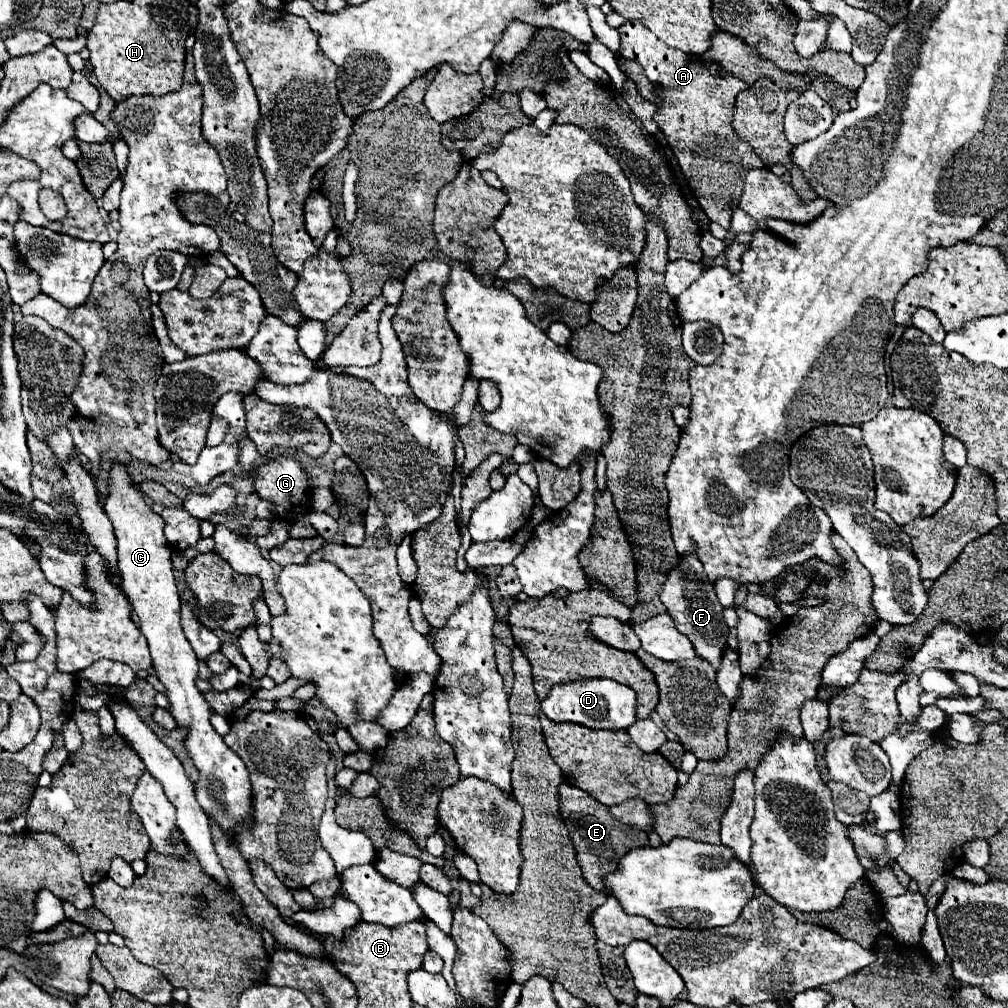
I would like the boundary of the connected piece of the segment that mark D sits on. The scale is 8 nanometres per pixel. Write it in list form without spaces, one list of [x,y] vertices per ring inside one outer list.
[[[608,678],[556,684],[548,698],[542,700],[542,712],[554,722],[576,722],[588,728],[628,730],[636,722],[636,692],[630,686]]]

